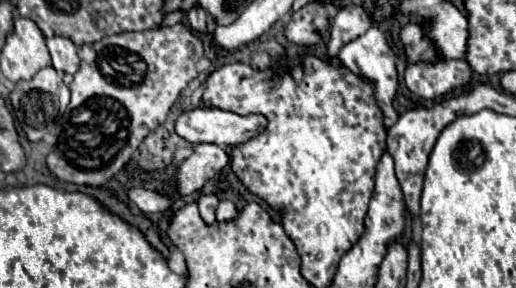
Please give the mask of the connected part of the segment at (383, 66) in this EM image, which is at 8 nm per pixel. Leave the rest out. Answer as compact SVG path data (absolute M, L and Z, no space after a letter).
M376 26L368 28L366 34L362 34L360 38L348 42L348 44L340 50L338 60L340 60L340 64L342 64L344 68L348 68L350 72L354 72L356 76L366 78L366 80L374 86L376 104L378 104L378 106L382 108L382 112L384 112L384 124L386 124L386 128L390 128L390 126L398 120L398 114L396 114L396 110L394 110L394 106L392 106L392 98L394 98L396 88L398 88L398 76L396 76L396 66L394 66L394 52L390 50L390 46L388 46L384 34L382 34Z

